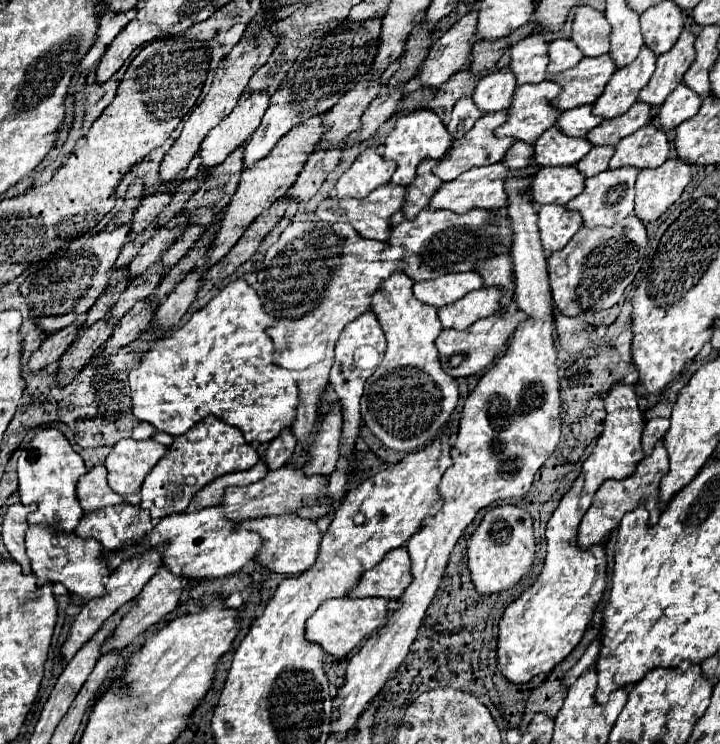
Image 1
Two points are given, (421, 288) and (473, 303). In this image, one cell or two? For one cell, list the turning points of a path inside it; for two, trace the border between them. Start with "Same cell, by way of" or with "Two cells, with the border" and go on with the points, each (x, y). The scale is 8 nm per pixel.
Two cells, with the border (438, 310), (439, 307), (456, 303), (459, 299), (465, 298), (465, 295), (468, 295), (471, 291), (482, 289), (484, 286)

